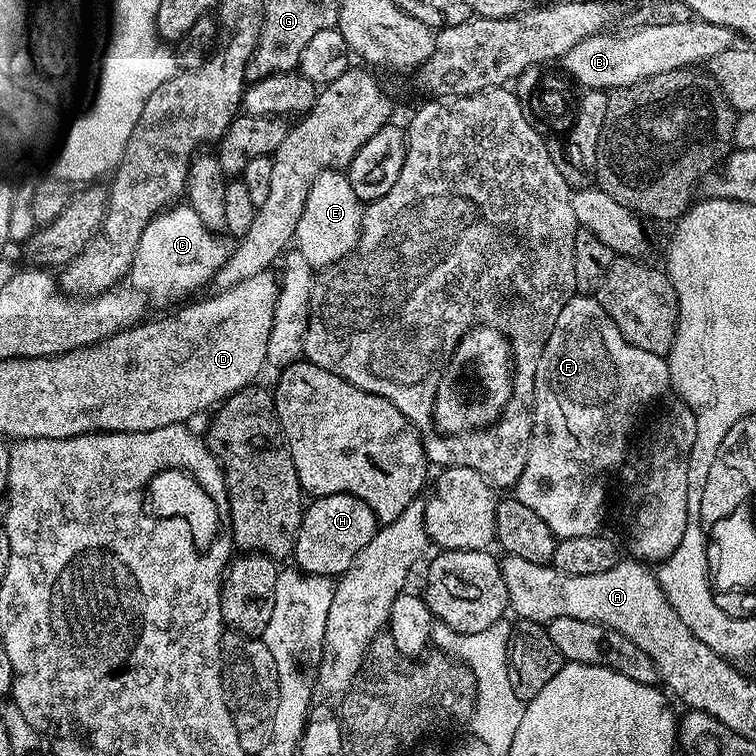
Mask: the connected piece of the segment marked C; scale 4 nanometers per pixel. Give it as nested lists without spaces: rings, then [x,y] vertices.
[[[184,202],[177,203],[175,206],[161,212],[159,216],[155,216],[146,226],[146,230],[142,232],[142,238],[132,263],[131,287],[139,292],[141,297],[148,299],[149,296],[156,304],[172,304],[175,300],[182,299],[187,292],[198,291],[207,280],[209,283],[213,279],[216,271],[228,259],[229,249],[224,248],[224,244],[220,239],[221,237],[217,233],[210,231],[204,225],[202,218],[198,218],[198,214],[194,214],[192,207]]]

